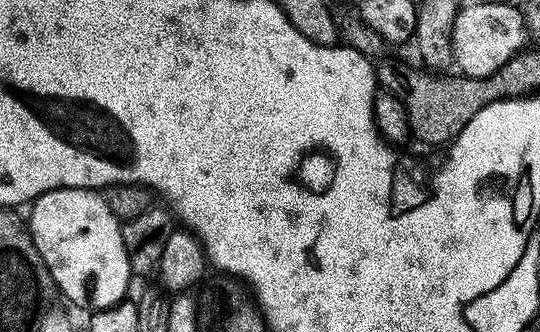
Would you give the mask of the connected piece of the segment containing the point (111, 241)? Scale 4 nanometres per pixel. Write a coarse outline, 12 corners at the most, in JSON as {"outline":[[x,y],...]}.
{"outline":[[58,188],[30,205],[48,277],[79,308],[133,281],[104,195]]}

